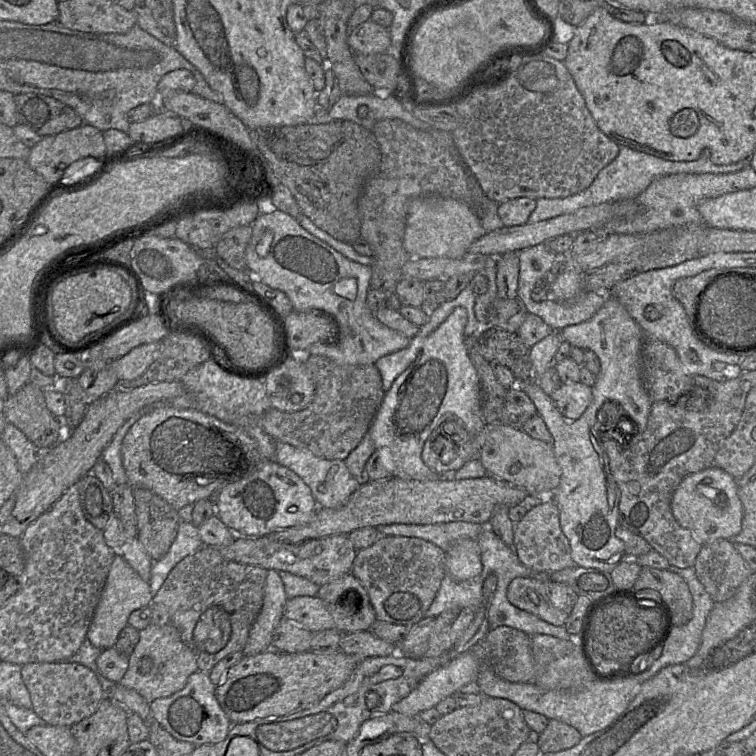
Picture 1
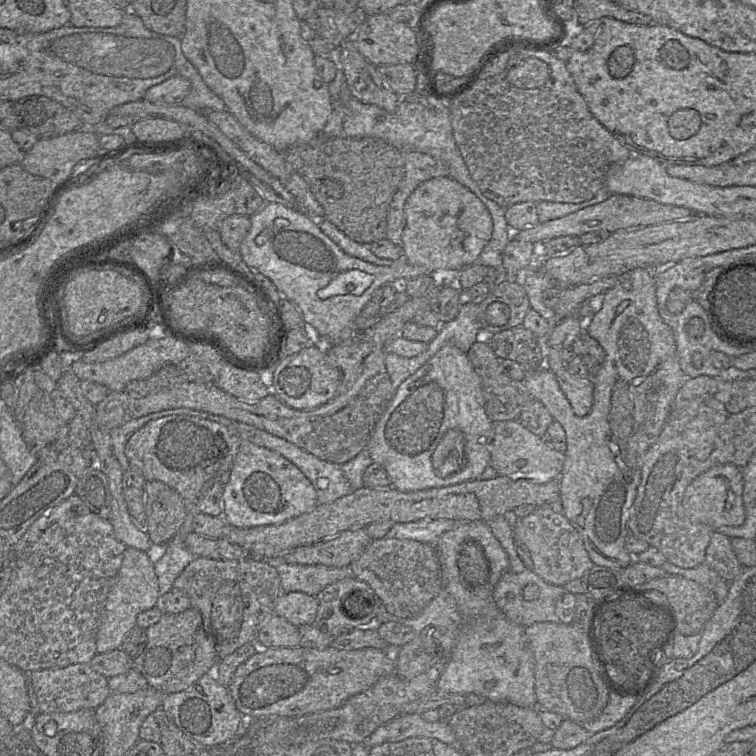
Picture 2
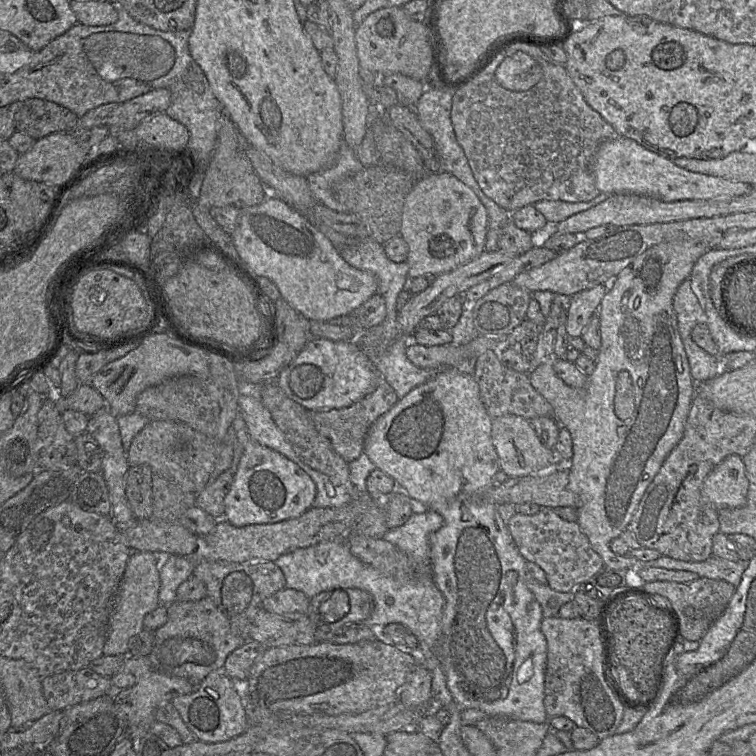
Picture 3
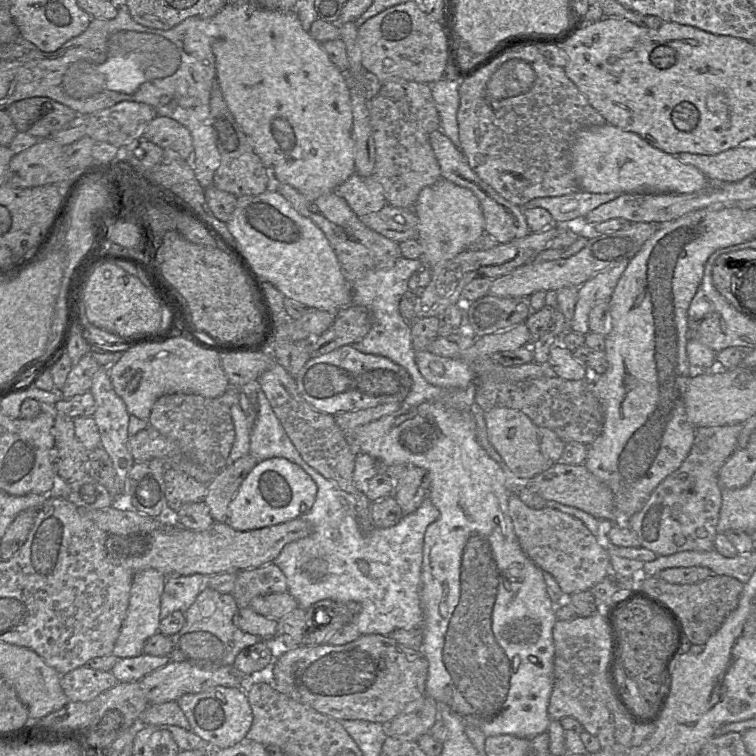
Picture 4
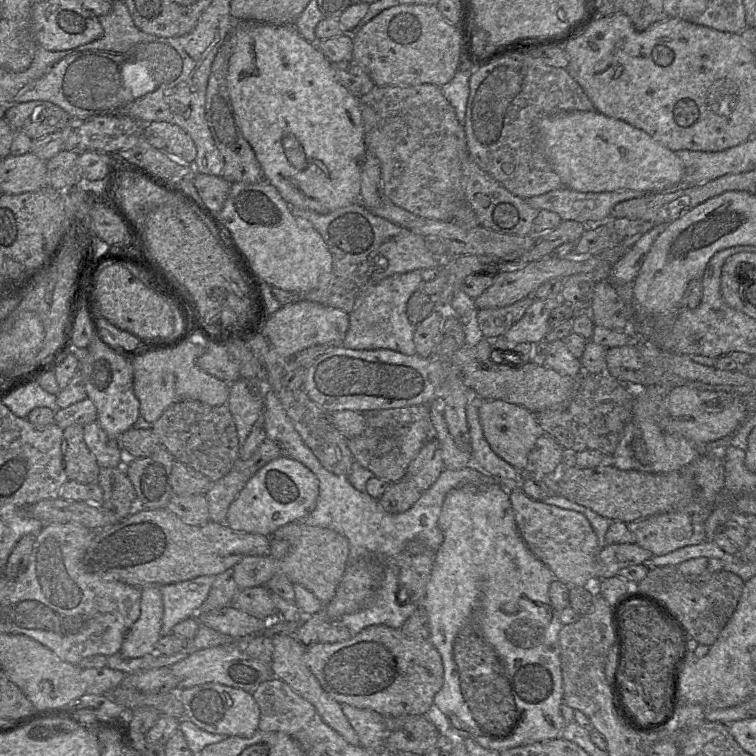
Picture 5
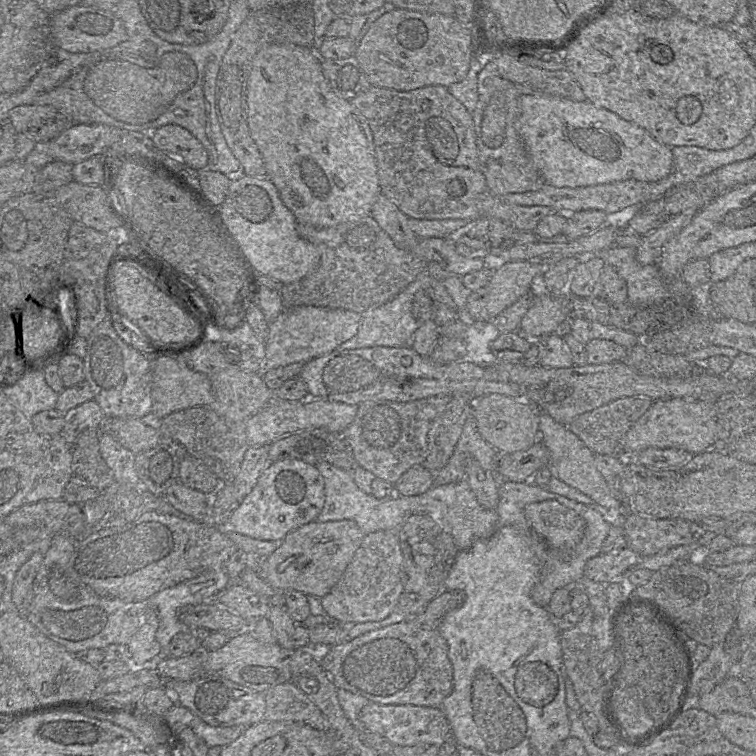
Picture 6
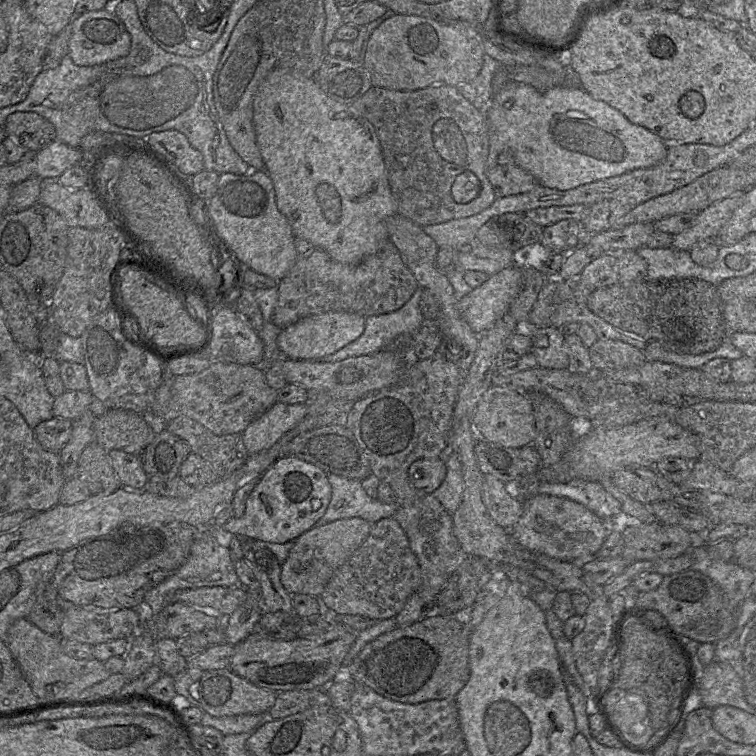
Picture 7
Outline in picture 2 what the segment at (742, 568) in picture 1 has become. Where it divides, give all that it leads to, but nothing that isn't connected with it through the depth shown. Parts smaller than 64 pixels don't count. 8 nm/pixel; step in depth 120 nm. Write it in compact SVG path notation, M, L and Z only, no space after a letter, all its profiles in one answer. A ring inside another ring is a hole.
M718 531L712 533L703 563L728 582L731 582L743 568L731 547L730 538Z

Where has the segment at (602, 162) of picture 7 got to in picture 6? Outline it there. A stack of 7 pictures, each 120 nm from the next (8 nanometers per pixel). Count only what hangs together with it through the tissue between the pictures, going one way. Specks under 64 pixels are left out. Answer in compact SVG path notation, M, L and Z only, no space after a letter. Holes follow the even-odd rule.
M522 96L519 99L516 130L545 184L557 188L587 187L629 179L656 182L668 176L673 168L670 147L659 142L639 125L597 107L588 100L575 102L557 96Z

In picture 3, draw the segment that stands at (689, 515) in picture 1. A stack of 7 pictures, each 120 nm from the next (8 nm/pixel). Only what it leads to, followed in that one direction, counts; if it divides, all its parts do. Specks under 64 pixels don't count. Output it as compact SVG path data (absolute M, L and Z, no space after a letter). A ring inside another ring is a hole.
M732 454L707 475L701 495L716 509L738 508L747 502L748 487L743 458Z

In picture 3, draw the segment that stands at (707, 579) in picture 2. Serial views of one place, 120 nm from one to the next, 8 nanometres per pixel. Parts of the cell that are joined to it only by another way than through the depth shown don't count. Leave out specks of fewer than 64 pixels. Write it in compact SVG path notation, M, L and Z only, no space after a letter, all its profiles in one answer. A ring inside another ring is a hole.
M661 555L639 565L639 567L666 568L669 570L682 570L696 573L699 577L724 580L735 588L739 585L741 577L747 568L747 562L743 560L730 561L710 555L704 561L687 562Z

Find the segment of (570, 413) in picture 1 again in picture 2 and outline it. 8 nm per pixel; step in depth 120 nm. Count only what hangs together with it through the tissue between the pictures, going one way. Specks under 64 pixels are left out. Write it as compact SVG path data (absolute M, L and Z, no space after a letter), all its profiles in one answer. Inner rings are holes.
M566 368L555 373L555 375L575 415L585 416L593 403L593 379L573 375Z

